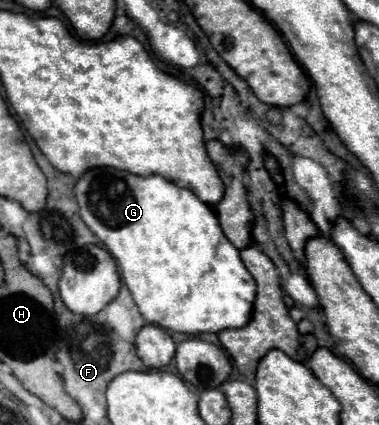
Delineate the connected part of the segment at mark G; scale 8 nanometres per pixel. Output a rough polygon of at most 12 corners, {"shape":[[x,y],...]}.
{"shape":[[90,169],[84,223],[142,317],[240,329],[256,281],[212,207],[160,175]]}

